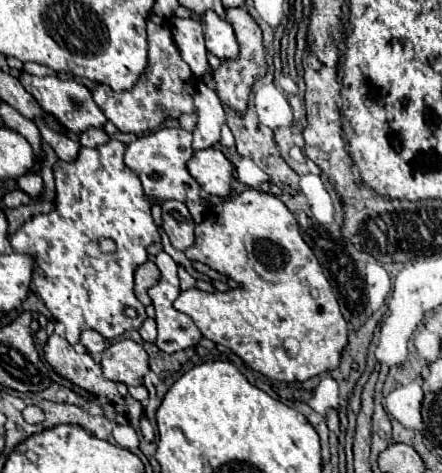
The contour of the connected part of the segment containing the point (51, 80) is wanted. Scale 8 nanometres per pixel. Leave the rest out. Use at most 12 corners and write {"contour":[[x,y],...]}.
{"contour":[[21,74],[41,108],[73,134],[103,128],[91,92],[57,76]]}

